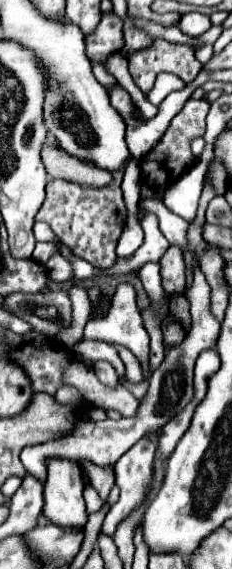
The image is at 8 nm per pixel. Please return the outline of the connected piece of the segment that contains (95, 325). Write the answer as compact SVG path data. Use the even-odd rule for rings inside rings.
M121 283L111 299L111 307L105 315L91 316L85 325L83 339L92 339L99 341L109 341L109 343L119 343L123 347L127 347L141 363L141 369L143 369L143 377L151 377L151 369L149 369L149 333L143 325L143 317L137 309L137 303L135 303L135 289L129 285L129 283Z

